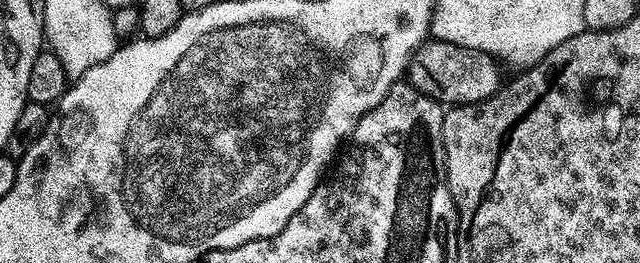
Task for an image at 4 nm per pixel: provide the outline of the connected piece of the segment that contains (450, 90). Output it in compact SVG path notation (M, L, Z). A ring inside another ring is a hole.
M427 39L410 54L408 81L443 106L471 105L498 92L500 80L497 67L495 58L479 49L471 49L469 45Z

